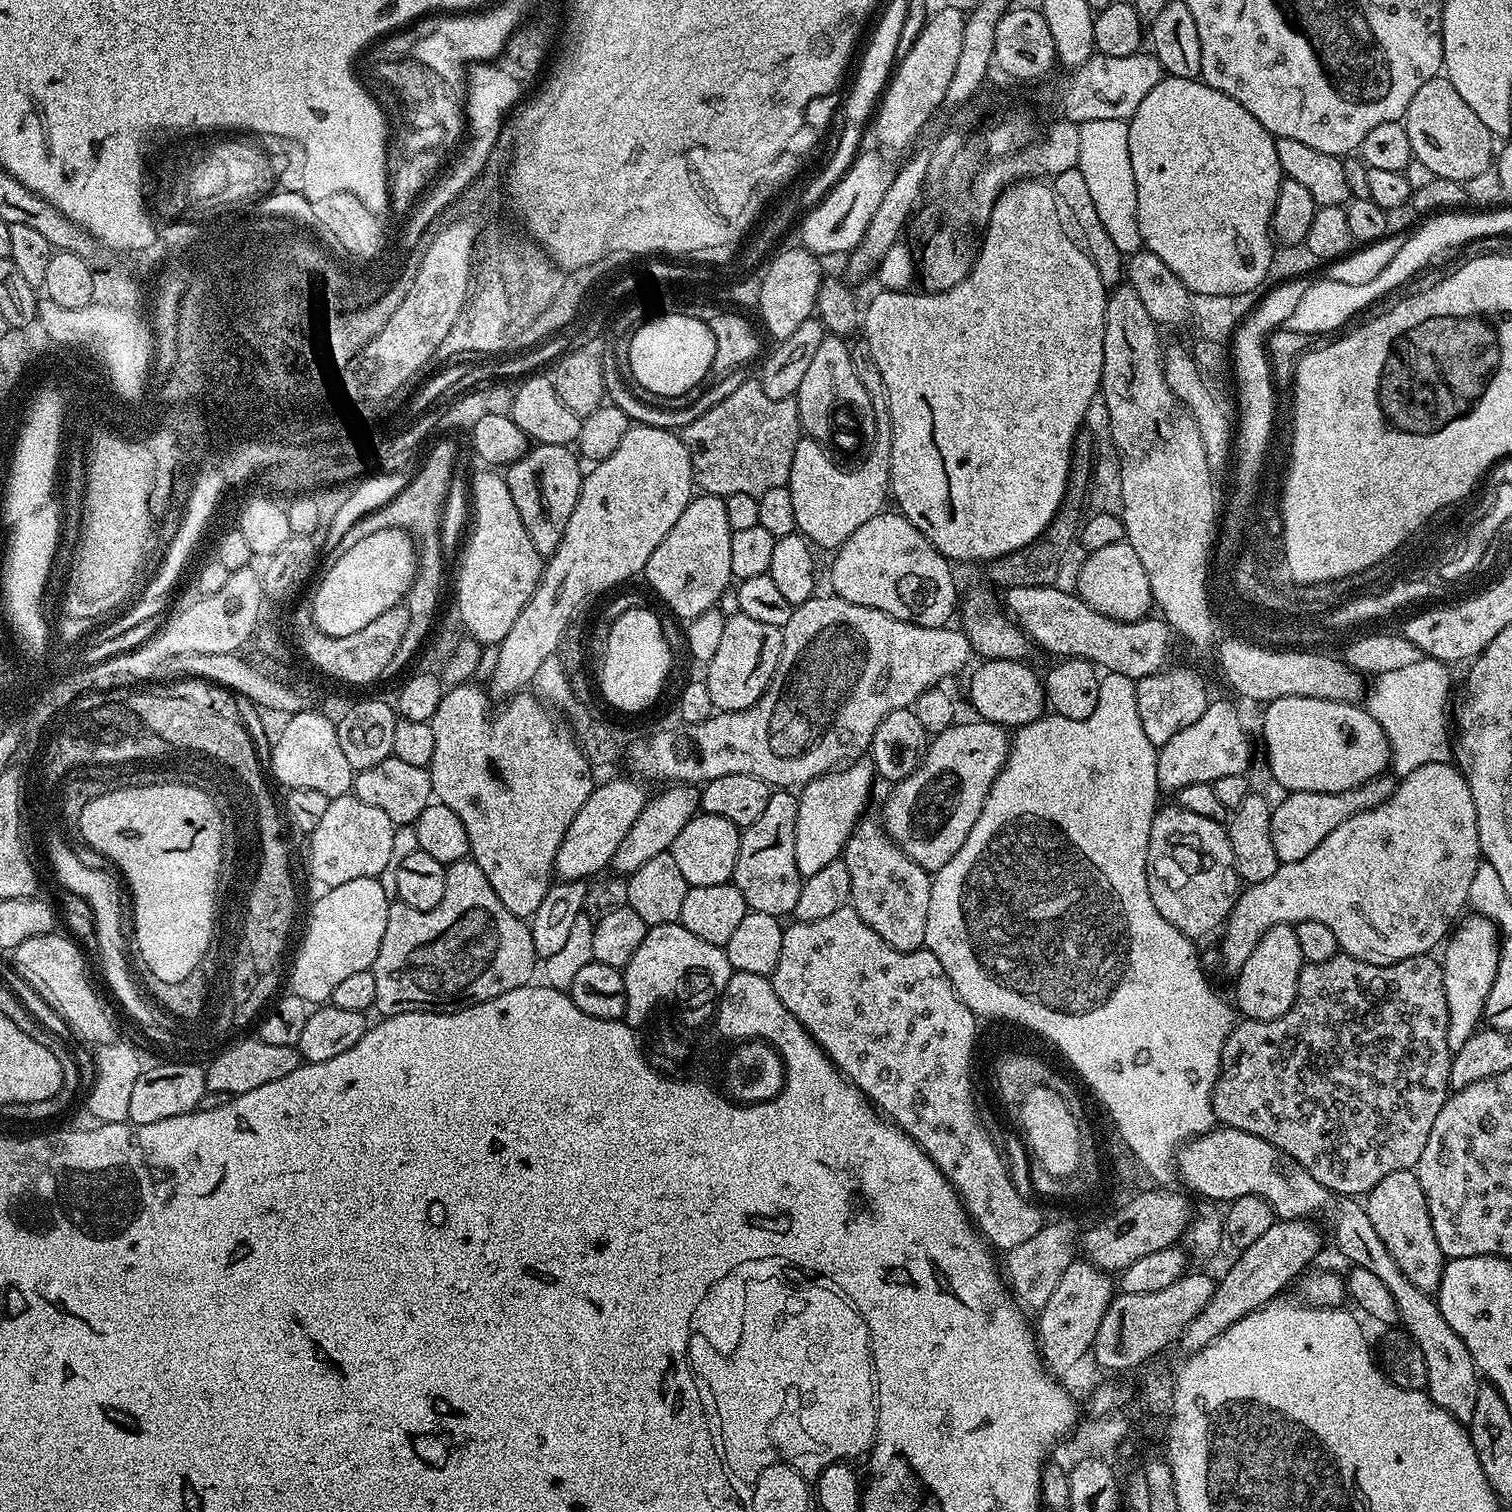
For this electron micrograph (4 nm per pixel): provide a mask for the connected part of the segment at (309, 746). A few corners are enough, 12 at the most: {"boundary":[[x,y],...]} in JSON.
{"boundary":[[289,715],[272,748],[285,789],[352,792],[336,726]]}

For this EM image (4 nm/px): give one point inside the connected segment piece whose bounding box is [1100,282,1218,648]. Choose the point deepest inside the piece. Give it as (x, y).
(1168, 506)

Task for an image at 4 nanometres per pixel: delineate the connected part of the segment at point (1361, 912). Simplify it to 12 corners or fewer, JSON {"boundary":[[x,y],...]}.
{"boundary":[[1459,767],[1399,777],[1222,925],[1240,975],[1279,924],[1427,956],[1482,862]]}

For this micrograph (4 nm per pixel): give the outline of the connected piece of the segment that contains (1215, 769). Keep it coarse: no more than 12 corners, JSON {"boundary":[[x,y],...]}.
{"boundary":[[1213,699],[1198,722],[1156,754],[1161,789],[1175,794],[1247,773],[1239,710]]}

